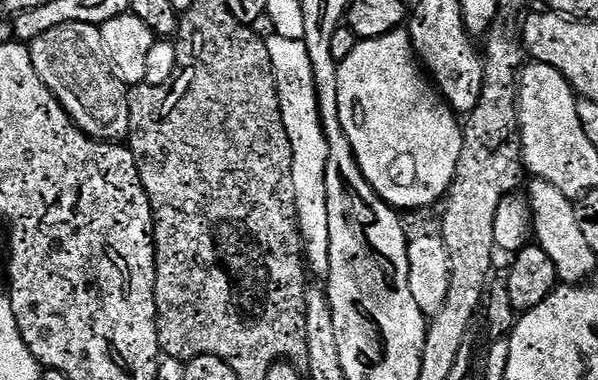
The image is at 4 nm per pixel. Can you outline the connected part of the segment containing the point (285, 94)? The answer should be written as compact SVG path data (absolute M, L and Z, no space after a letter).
M274 33L267 36L270 61L276 70L276 92L280 94L280 112L282 121L286 125L286 133L290 137L292 146L292 176L294 177L294 197L296 198L296 222L300 225L300 238L304 240L304 254L311 264L311 272L327 278L330 269L330 217L326 214L326 161L328 160L328 146L326 133L322 129L322 121L318 113L318 97L316 96L316 82L314 69L310 65L310 53L306 49L303 39L278 37Z

